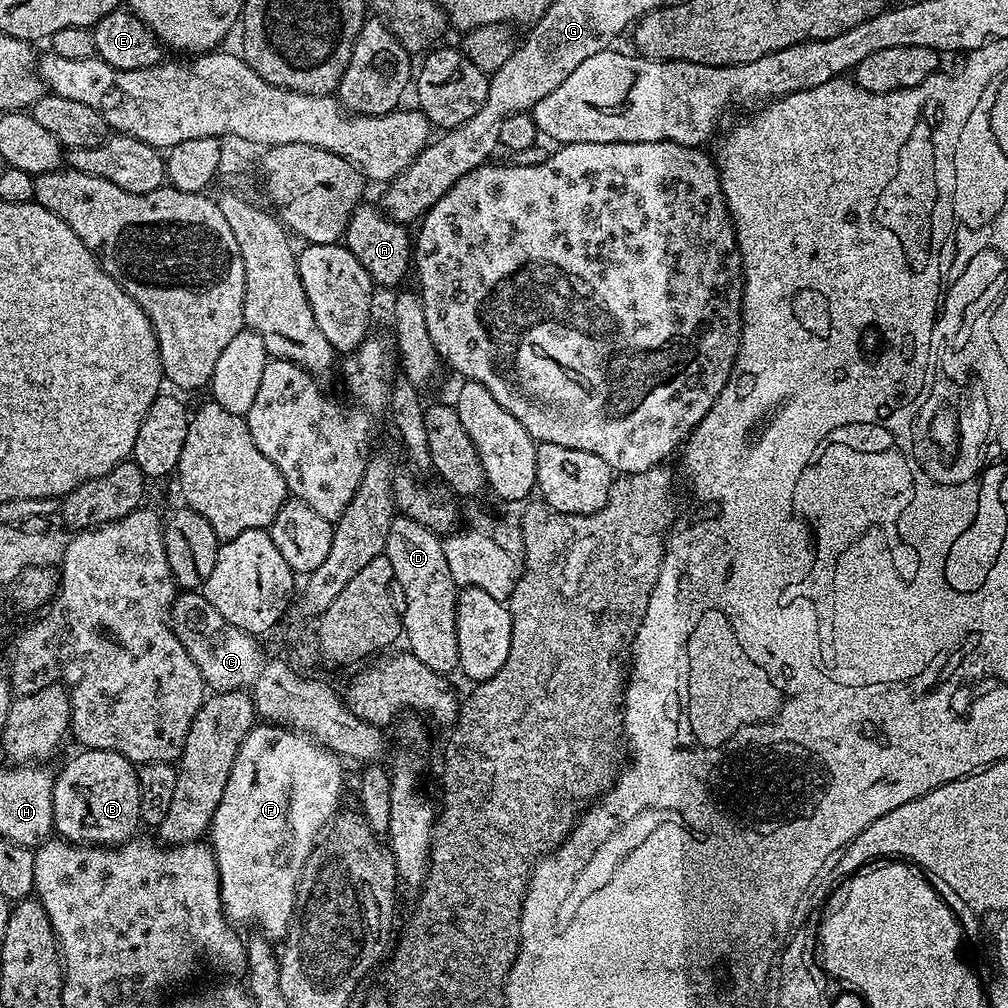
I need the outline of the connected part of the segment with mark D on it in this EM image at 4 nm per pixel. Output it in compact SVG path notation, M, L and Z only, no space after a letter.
M403 514L397 515L386 538L383 555L390 558L390 566L394 566L394 584L404 595L402 600L402 636L408 644L407 651L418 658L430 670L441 674L456 672L460 655L458 654L458 638L456 637L456 598L458 587L454 578L451 577L450 569L446 564L446 556L443 554L444 541L437 533L431 532L426 526L422 526L416 520Z

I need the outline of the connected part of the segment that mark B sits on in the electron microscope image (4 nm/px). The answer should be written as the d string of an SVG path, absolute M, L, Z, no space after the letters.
M85 748L77 751L77 756L54 779L54 814L52 826L57 837L69 840L71 844L89 846L115 846L124 844L137 835L136 827L141 827L140 803L138 802L137 765L131 764L122 754L110 750Z

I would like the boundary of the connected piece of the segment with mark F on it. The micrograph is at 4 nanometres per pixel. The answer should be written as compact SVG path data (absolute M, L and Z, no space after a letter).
M271 722L257 723L248 731L234 758L222 802L218 802L210 829L210 847L220 875L220 897L229 921L237 925L257 924L261 928L257 929L268 938L284 936L291 924L293 927L296 887L304 863L317 851L316 839L320 831L327 824L329 827L341 811L344 768L340 763L342 760L337 753L305 736L303 732L282 728Z

